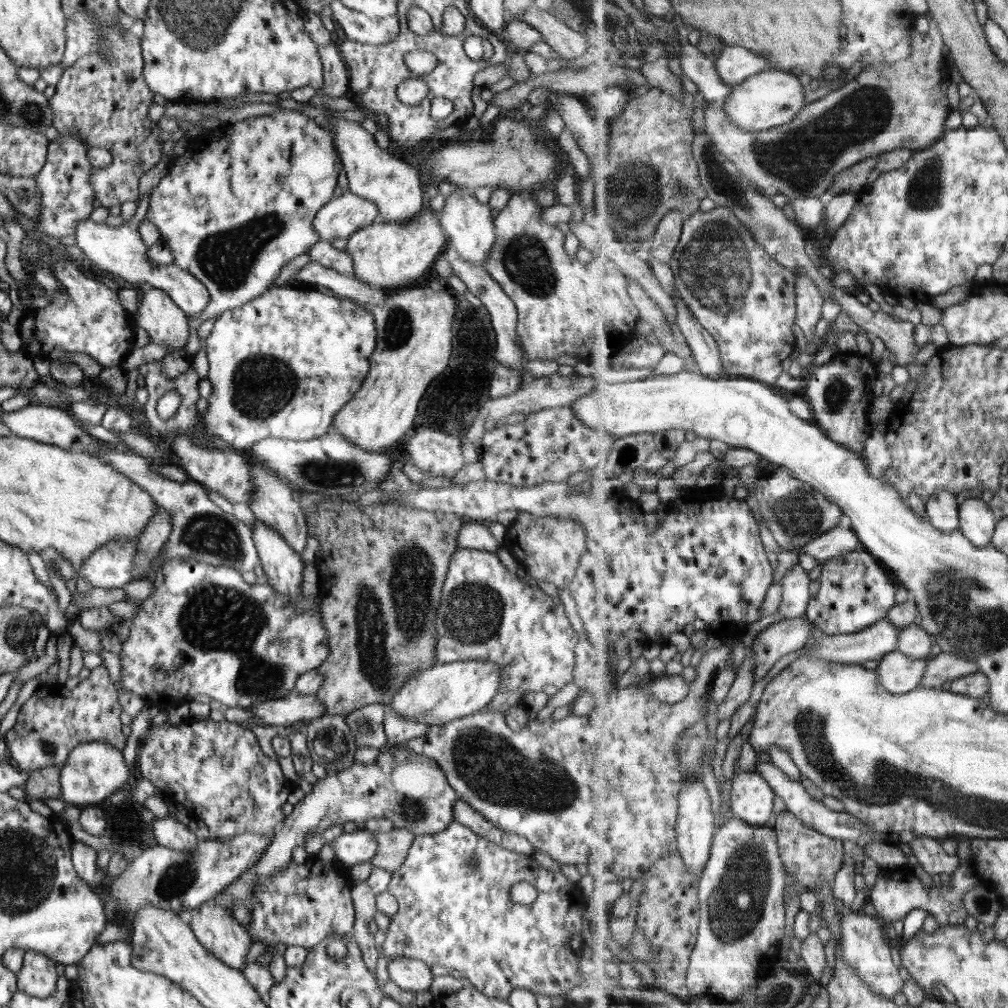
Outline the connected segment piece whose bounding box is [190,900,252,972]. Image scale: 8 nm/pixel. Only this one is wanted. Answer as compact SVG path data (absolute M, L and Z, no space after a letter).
M212 900L202 904L198 909L192 909L190 916L192 916L190 926L198 942L215 957L218 957L221 962L224 962L230 968L243 972L243 969L247 966L246 955L252 945L252 938L246 932L245 927L232 915L230 909L226 909L226 907L222 907Z

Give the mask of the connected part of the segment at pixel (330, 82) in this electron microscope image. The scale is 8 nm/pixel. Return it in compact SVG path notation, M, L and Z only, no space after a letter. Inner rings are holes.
M333 44L318 45L318 54L324 67L322 92L326 96L334 96L334 98L349 95L349 72L339 49Z

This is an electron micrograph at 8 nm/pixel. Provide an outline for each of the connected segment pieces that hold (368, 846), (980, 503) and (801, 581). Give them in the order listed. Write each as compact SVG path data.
M358 830L353 834L345 832L332 844L337 862L353 867L356 864L370 862L378 852L378 843L367 830Z
M970 497L962 503L962 529L978 546L994 544L999 525L986 497Z
M799 563L790 570L784 580L784 604L778 610L783 619L807 614L814 598L812 580L810 572Z

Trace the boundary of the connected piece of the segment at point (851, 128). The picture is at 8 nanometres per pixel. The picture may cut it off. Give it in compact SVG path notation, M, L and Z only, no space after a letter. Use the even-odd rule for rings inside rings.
M930 21L927 33L914 30L912 36L914 54L909 60L902 60L896 66L874 64L862 70L854 79L828 95L809 104L796 120L788 124L765 131L748 131L746 127L736 124L732 115L724 106L710 102L706 107L706 127L714 143L734 161L742 175L750 179L756 189L768 196L776 194L794 198L808 196L829 197L837 176L870 157L878 157L899 148L920 150L932 147L946 134L946 122L954 114L948 90L950 90L950 67L946 58L946 40L940 23Z

